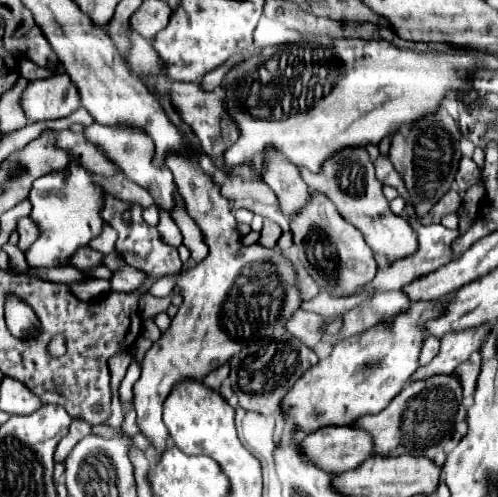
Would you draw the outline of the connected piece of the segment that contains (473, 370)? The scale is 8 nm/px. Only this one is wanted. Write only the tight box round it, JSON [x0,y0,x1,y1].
[451,360,479,398]

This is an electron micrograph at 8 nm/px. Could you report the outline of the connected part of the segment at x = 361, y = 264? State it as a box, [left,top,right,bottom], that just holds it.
[291,192,377,296]

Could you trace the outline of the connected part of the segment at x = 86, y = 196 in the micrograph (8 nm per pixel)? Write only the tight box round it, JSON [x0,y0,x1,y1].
[25,154,105,268]

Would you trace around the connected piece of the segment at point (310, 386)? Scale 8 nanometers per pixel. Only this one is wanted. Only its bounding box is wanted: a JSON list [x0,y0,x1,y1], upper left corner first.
[279,302,441,436]

